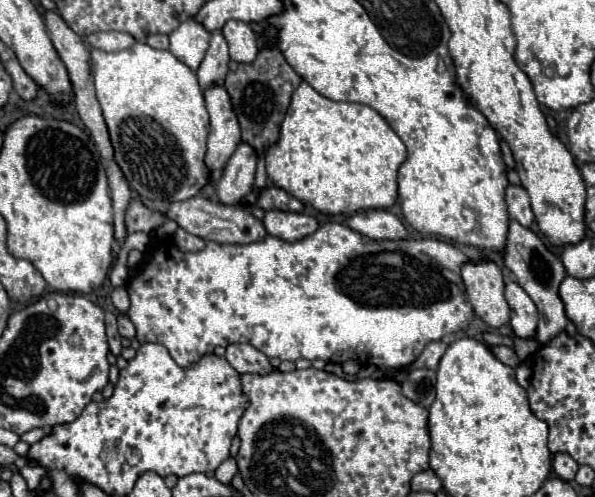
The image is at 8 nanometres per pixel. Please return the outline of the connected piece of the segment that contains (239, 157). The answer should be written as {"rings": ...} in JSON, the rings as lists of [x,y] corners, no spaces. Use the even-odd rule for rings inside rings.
{"rings":[[[241,142],[223,168],[223,176],[215,184],[219,202],[237,204],[253,188],[257,168],[257,152],[247,142]]]}

